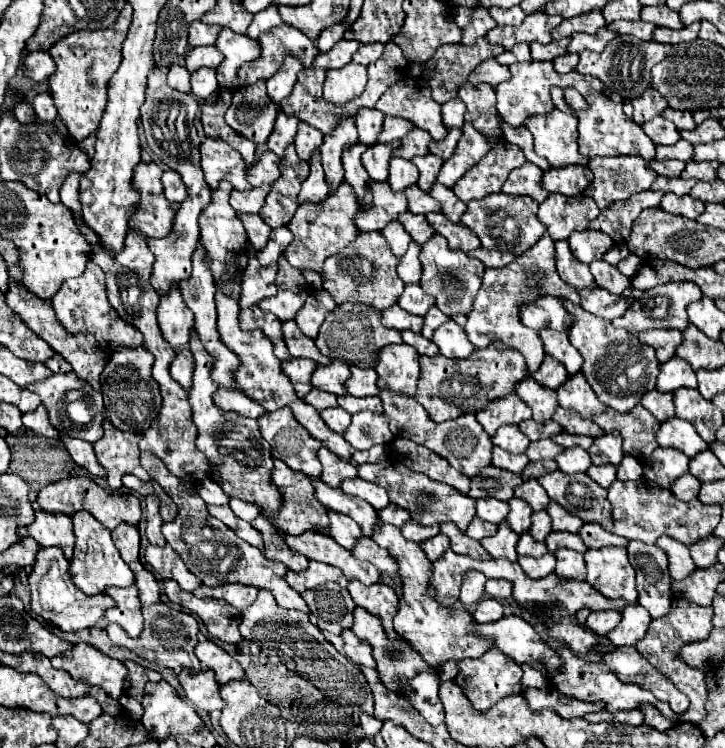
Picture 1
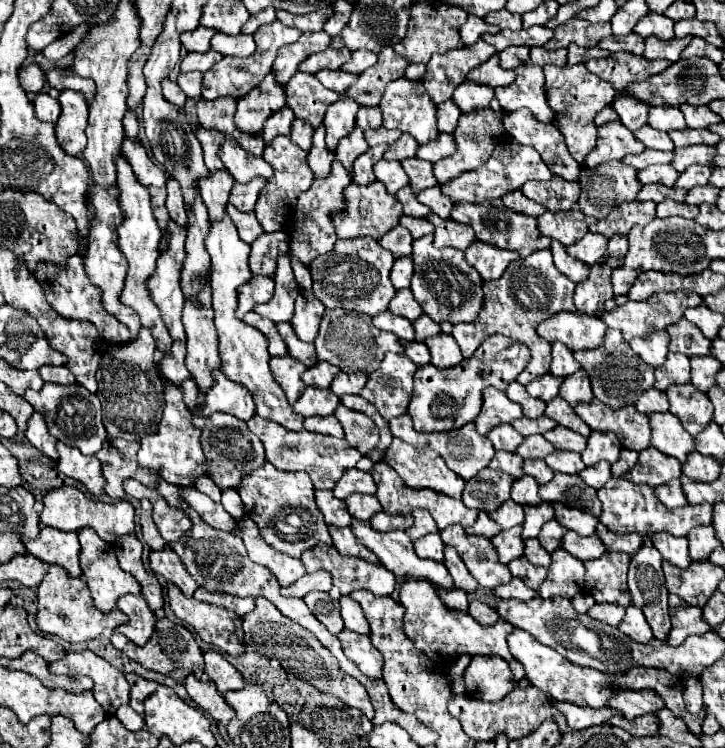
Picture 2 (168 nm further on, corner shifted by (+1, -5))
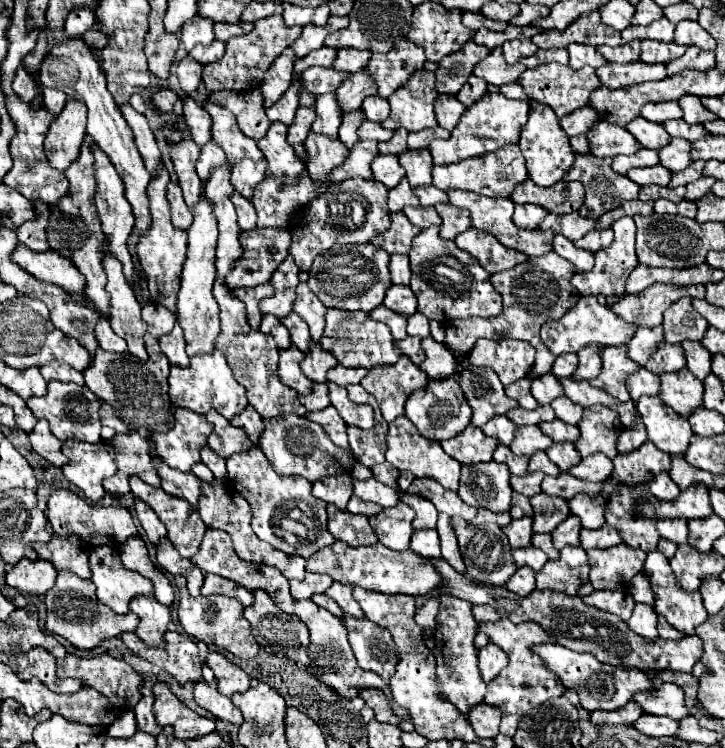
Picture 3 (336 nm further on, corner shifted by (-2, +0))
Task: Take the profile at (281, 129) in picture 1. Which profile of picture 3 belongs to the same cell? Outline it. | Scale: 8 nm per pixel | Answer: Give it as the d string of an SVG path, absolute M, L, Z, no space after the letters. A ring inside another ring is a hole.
M293 84L293 86L283 94L283 98L281 98L279 102L275 102L275 104L271 104L271 106L267 108L269 120L271 120L271 122L283 122L283 124L291 126L293 120L295 120L295 112L297 112L297 108L299 108L297 94L299 94L299 88Z

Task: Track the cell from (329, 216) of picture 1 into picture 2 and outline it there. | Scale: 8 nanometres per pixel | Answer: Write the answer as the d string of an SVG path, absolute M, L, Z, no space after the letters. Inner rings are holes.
M334 161L330 175L326 179L314 179L312 187L308 191L300 193L298 203L296 203L296 213L294 213L294 225L290 231L290 251L304 265L310 265L312 259L316 259L318 255L332 251L332 247L336 243L336 233L332 229L330 215L334 211L342 209L342 205L344 205L342 193L348 185L350 185L350 173L344 169L344 165L340 161Z

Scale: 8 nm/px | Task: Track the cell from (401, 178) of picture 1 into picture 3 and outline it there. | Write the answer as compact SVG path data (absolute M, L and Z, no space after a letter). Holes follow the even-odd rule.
M379 154L373 164L373 178L383 182L387 188L395 188L399 184L401 178L405 178L405 172L403 172L403 166L399 164L397 156L383 156Z

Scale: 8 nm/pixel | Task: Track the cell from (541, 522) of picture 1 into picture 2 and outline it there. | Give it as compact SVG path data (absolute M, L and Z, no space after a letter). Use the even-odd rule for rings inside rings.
M548 521L548 525L544 525L544 529L540 531L540 543L542 547L552 553L556 549L560 549L560 543L562 543L562 537L566 535L566 527L558 525L558 521Z

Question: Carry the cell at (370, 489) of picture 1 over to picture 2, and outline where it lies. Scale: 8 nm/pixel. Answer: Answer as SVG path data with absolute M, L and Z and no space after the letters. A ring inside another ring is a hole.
M354 493L346 499L348 513L358 521L370 521L376 513L380 513L380 501L376 501L374 495L360 495Z

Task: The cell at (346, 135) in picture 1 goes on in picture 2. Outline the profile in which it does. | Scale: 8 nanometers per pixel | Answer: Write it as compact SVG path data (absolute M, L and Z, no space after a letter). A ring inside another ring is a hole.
M340 97L328 107L324 125L326 125L326 143L330 149L336 149L338 141L352 131L358 107L360 105L350 97Z

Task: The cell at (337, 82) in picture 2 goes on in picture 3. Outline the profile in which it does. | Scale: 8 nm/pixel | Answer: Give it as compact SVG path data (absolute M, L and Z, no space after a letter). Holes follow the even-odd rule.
M313 66L307 68L303 72L303 82L305 88L313 94L327 94L327 92L335 92L335 88L347 78L347 72L337 72L333 68L321 68L321 66Z

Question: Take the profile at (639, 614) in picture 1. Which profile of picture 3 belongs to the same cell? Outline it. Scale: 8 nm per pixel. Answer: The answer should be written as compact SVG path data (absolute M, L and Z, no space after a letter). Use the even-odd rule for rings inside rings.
M635 604L631 618L627 620L627 626L645 638L657 638L657 614L649 604Z

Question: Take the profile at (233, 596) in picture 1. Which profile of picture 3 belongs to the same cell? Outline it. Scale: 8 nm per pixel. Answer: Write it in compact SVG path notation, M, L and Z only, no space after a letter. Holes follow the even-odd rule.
M205 574L203 586L201 586L201 594L203 596L223 594L223 596L239 600L243 606L251 606L253 604L253 592L249 592L247 588L243 588L243 586L227 580L227 578L219 578L215 574Z

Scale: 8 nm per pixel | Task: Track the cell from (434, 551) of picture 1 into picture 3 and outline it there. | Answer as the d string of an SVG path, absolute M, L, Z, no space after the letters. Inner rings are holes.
M419 530L413 532L411 538L411 550L417 552L419 556L429 556L429 558L439 558L439 536L435 530Z

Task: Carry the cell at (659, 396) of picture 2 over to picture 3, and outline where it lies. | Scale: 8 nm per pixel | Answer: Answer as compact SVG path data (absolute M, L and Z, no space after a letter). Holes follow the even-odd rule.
M639 368L627 378L627 392L637 402L641 396L659 396L659 384L659 376L647 372L645 368Z

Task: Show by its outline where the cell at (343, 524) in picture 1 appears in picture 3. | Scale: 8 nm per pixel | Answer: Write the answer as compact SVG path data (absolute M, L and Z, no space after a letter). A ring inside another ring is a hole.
M333 476L333 478L323 478L313 482L313 494L327 504L335 504L339 510L347 508L347 500L351 498L351 476Z

